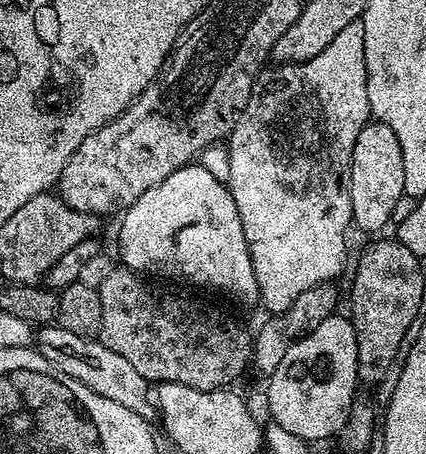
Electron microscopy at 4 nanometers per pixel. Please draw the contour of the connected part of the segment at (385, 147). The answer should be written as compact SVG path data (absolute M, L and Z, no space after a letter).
M371 120L364 128L360 128L360 136L356 136L356 148L352 148L350 199L353 225L359 226L362 230L382 230L389 227L392 208L402 194L404 194L404 152L400 152L400 140L396 140L396 132L388 128L386 122Z

